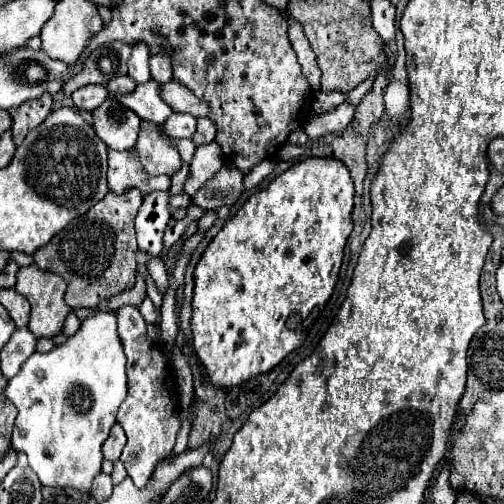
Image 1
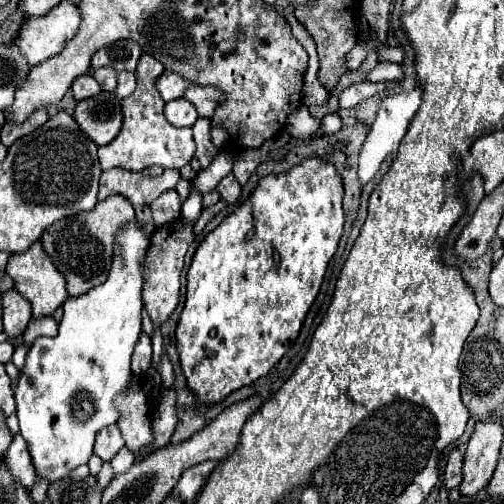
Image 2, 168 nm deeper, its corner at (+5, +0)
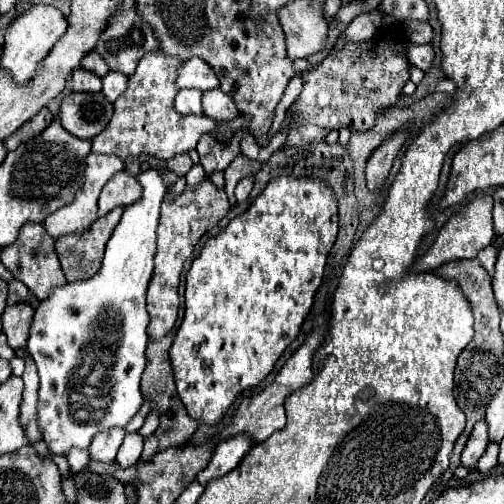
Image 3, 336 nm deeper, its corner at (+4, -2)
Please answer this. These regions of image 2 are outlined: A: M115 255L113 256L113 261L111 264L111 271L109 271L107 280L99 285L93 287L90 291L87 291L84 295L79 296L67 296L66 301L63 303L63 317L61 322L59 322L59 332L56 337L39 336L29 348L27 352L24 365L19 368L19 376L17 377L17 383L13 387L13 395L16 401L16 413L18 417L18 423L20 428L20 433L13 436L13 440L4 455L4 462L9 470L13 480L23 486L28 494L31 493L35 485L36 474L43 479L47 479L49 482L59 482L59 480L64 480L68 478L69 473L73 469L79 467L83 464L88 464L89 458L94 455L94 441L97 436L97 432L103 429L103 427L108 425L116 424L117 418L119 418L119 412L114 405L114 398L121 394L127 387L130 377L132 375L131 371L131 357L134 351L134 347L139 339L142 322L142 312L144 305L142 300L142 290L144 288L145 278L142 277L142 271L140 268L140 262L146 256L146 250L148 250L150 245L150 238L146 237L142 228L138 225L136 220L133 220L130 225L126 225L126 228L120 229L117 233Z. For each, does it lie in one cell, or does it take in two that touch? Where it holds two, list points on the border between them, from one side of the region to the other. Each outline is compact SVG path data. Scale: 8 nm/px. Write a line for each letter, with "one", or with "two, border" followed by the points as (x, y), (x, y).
A: two, border (20, 433), (30, 455), (35, 474)

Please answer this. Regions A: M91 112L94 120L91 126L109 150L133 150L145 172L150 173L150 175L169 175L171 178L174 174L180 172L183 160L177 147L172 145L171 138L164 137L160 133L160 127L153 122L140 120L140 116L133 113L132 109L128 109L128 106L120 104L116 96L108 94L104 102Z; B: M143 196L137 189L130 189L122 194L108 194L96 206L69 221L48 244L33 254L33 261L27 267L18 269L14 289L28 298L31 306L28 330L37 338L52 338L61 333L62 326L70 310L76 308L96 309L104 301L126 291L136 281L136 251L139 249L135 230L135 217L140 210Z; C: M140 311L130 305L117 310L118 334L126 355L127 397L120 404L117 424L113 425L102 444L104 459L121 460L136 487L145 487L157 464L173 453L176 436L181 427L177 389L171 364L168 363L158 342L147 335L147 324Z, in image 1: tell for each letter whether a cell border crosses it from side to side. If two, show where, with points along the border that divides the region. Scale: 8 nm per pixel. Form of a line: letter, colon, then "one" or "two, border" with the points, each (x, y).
A: two, border (141, 120), (137, 135), (133, 149)
B: two, border (34, 261), (38, 267), (55, 272), (65, 280), (64, 299), (71, 309)
C: two, border (117, 424), (120, 425), (126, 438), (118, 457), (119, 459)

